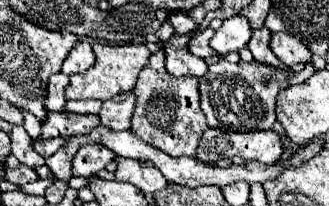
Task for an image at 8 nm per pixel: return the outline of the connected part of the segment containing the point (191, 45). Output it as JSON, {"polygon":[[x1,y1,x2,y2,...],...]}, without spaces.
{"polygon":[[210,27,204,31,196,31,188,41,188,51,196,57,202,57,202,59,212,57,214,51,208,47,208,41,212,39,212,35,214,35,214,29,210,29]]}

